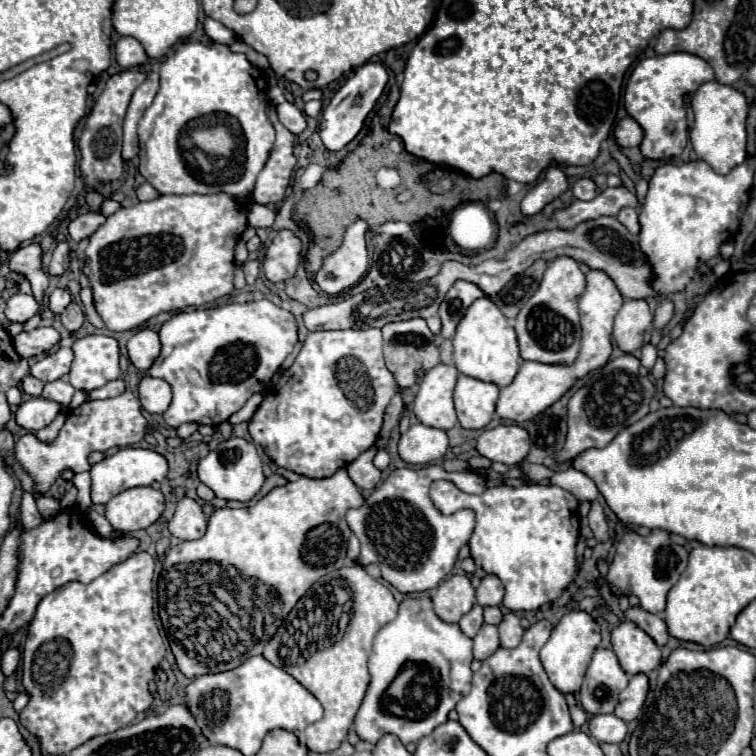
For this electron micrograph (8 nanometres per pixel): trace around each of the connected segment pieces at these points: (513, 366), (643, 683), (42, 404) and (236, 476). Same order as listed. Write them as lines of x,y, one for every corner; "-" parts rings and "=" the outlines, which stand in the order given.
480,297
468,307
466,315
460,319
456,327
452,345
454,345
454,365
460,373
474,379
492,381
498,387
506,387
508,383
512,383
522,363
512,323
488,297
=
646,675
630,677
630,683
624,689
624,695
620,695
620,703
616,705
614,715
624,719
626,723
636,719
640,715
642,705
644,705
646,693
648,693
648,677
=
32,397
24,401
16,411
16,421
28,431
38,431
40,427
54,421
54,417
62,411
60,403
44,397
=
230,437
228,441
222,441
214,451
210,451
198,463
198,477
204,485
208,485
216,493
216,497
236,501
250,501
264,483
262,461
258,457
256,445
240,437

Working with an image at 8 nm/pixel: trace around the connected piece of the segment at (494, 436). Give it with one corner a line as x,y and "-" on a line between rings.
498,425
486,429
478,437
476,451
490,461
500,461
512,467
526,459
530,451
530,439
526,429
518,425

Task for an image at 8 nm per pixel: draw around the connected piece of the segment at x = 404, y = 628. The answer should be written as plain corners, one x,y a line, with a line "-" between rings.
406,597
400,603
398,617
386,623
374,637
372,653
368,659
372,681
354,719
354,729
358,737
368,743
376,743
382,735
392,733
404,745
408,745
430,735
438,725
448,719
448,713
456,707
456,703
464,695
468,695
472,683
472,659
472,639
466,637
456,623
444,623
434,613
430,597

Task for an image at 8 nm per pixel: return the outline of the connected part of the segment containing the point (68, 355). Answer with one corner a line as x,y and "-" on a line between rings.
60,347
58,351
48,353
42,359
38,359
36,363
32,363
30,373
40,381
50,383
50,381
56,381
56,379
68,375
72,359
74,359
72,349
70,347

